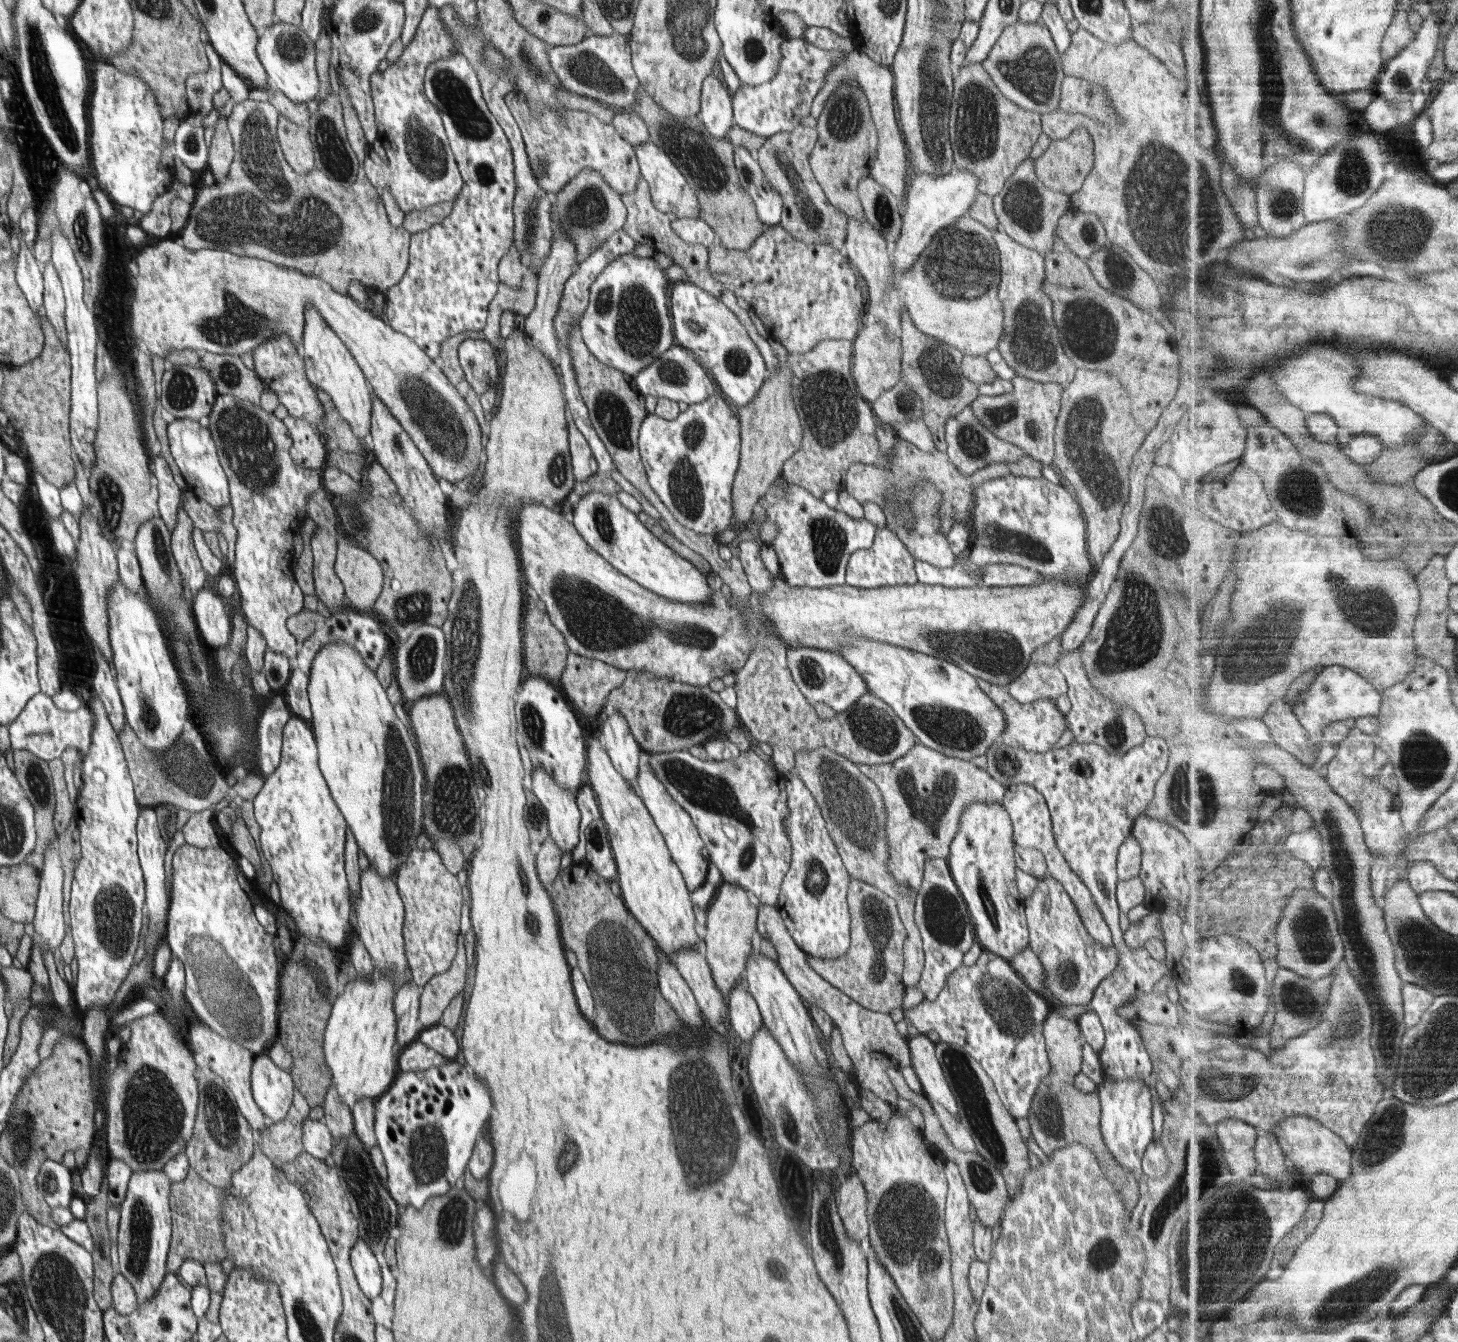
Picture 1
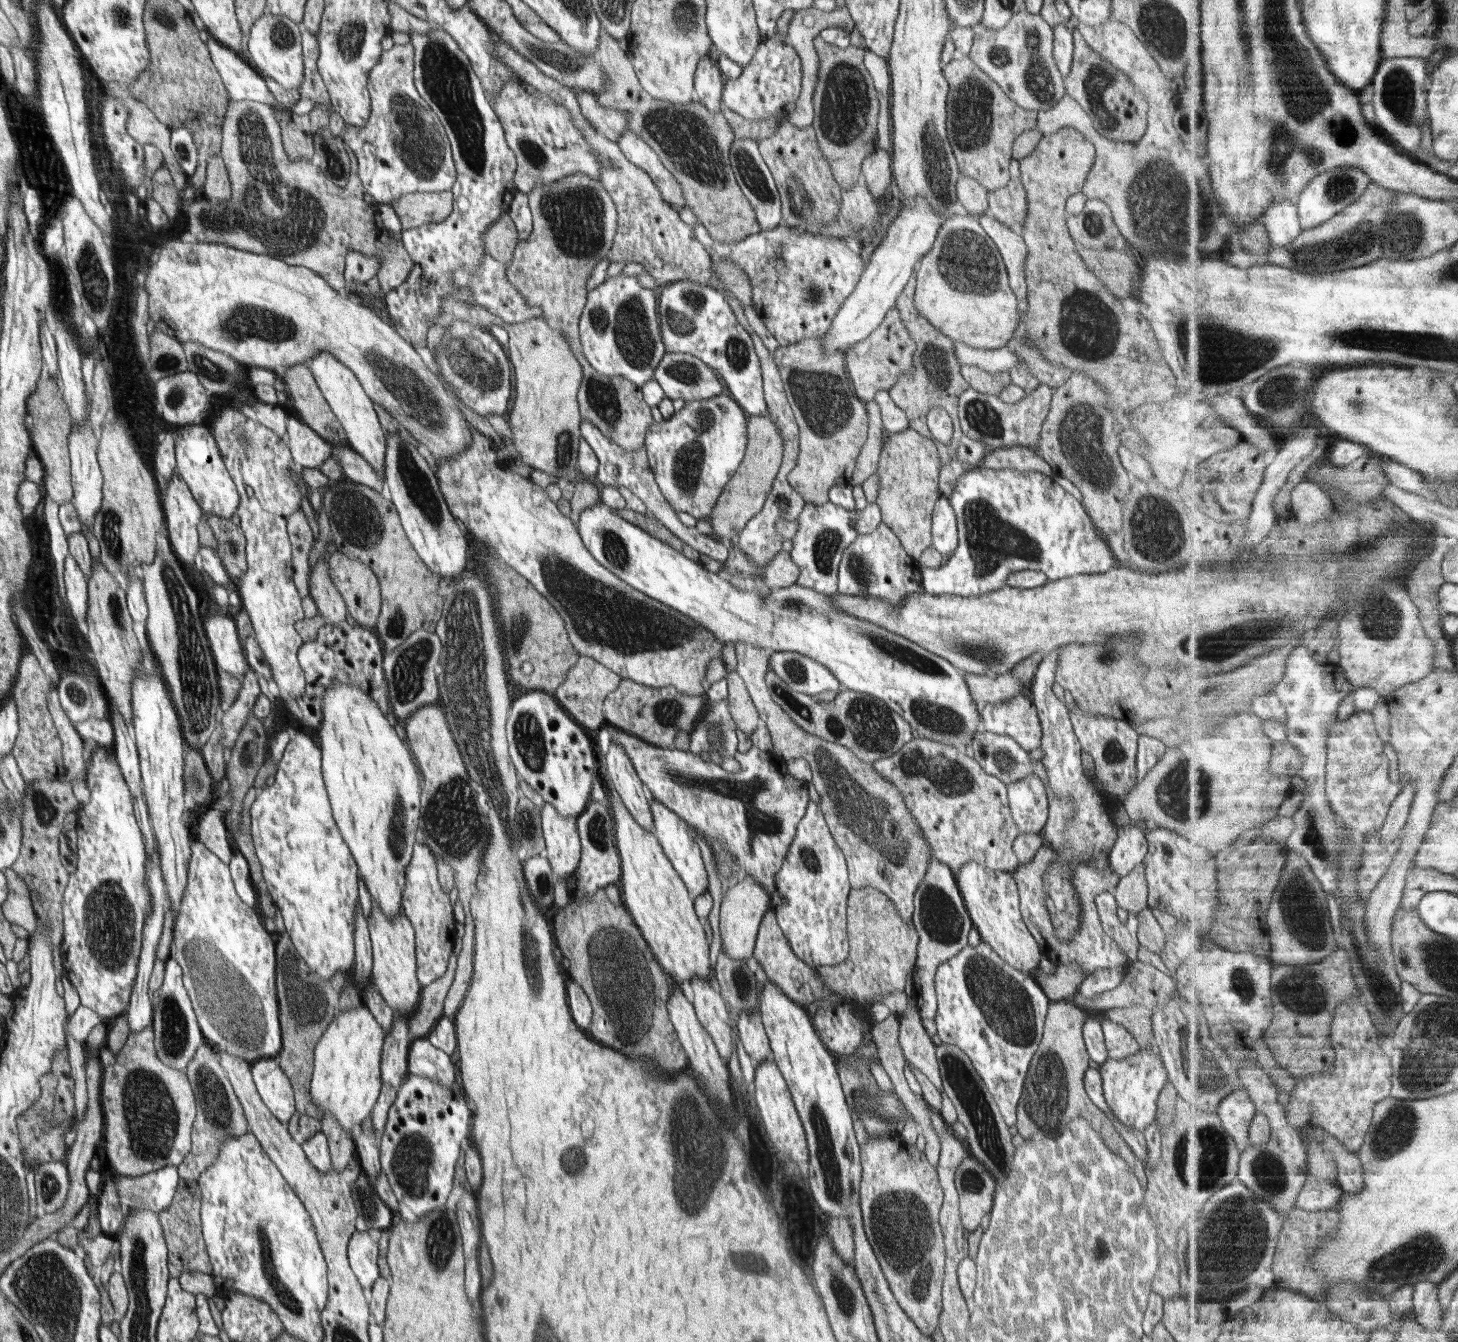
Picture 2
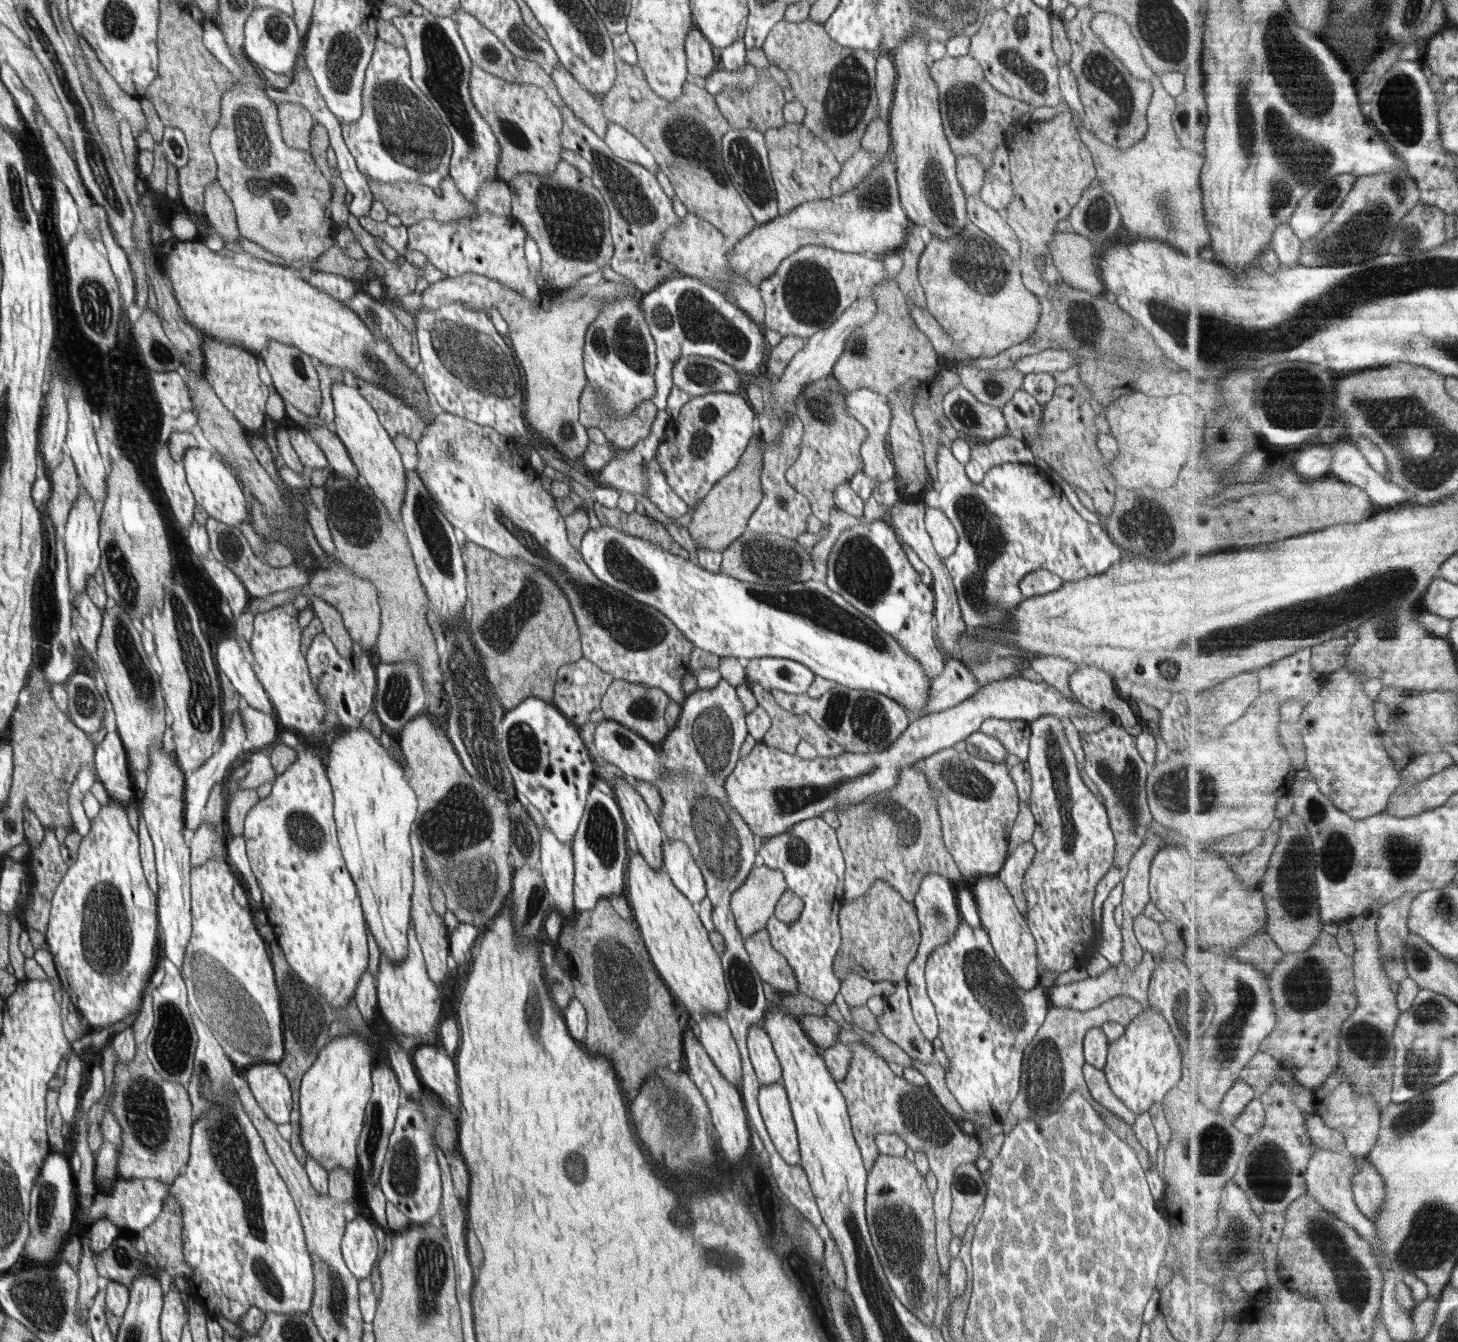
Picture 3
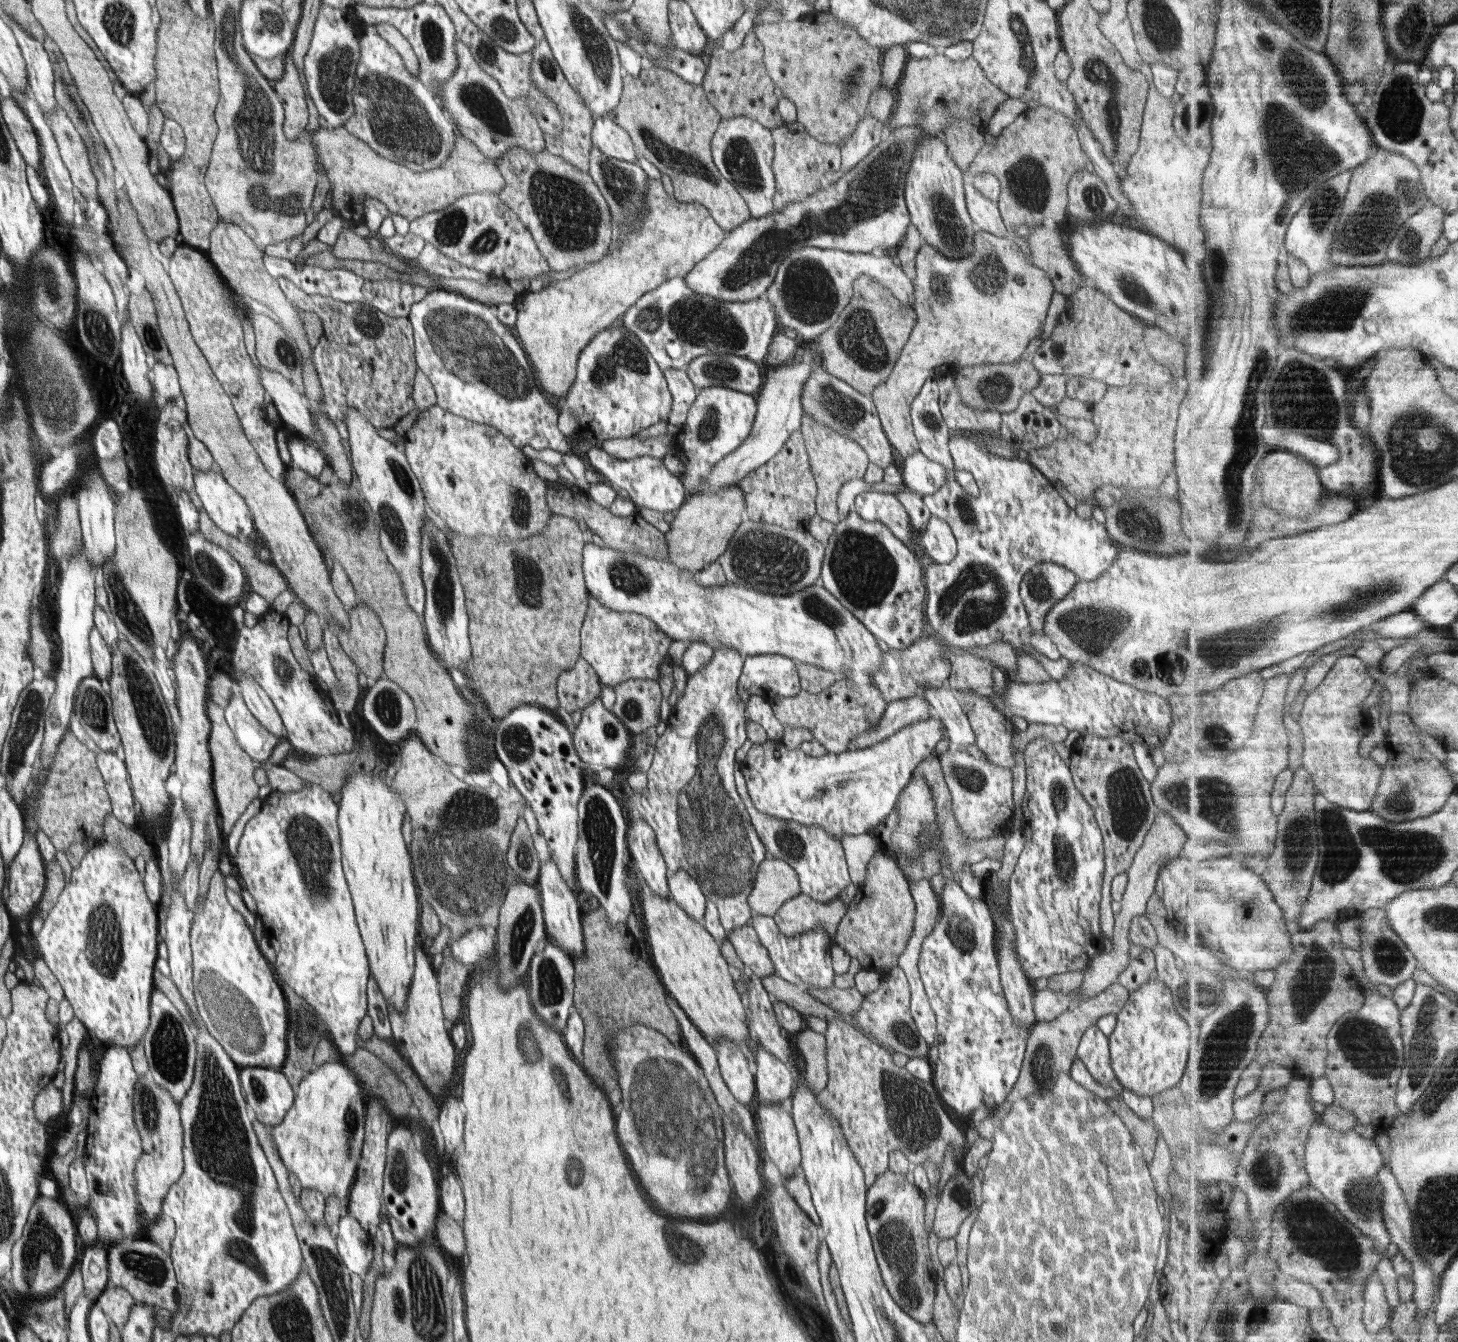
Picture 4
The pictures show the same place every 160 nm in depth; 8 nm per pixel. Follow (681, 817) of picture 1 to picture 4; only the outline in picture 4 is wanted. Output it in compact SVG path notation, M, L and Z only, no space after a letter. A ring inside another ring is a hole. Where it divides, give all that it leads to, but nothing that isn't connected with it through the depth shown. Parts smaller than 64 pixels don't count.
M678 869L667 877L671 897L690 915L692 920L704 923L706 897L701 886L686 869Z

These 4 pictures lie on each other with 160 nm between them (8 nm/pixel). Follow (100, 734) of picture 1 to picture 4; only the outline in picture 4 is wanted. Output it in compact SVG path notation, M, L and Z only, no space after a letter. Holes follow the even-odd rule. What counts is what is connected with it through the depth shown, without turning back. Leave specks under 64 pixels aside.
M103 836L100 843L95 844L87 850L85 856L77 868L72 869L70 880L62 889L61 895L58 897L56 904L50 909L48 917L44 919L42 929L33 937L38 943L38 952L40 952L40 959L50 968L57 980L62 986L65 999L72 1005L75 1017L82 1021L82 1024L87 1028L87 1032L99 1038L108 1046L126 1047L128 1050L133 1049L143 1040L145 1034L148 1032L148 1024L151 1024L150 1017L150 992L154 988L154 962L156 962L156 948L160 943L158 935L158 918L156 914L156 906L149 898L148 891L145 889L145 881L140 878L140 872L134 865L134 860L128 856L126 851L120 846L118 840L108 842Z

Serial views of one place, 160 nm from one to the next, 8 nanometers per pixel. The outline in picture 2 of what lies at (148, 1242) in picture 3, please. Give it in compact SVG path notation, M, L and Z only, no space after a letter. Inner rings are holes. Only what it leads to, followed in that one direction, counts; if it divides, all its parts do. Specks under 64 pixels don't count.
M179 1179L174 1199L168 1208L159 1213L161 1225L165 1229L165 1239L169 1247L169 1272L170 1276L179 1278L184 1271L194 1271L211 1274L213 1271L206 1243L202 1234L201 1190L195 1181Z

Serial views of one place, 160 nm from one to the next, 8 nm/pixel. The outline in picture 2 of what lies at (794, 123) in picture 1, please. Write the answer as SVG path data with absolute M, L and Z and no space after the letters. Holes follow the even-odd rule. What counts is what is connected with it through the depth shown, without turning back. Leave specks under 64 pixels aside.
M778 37L768 38L758 47L756 54L752 57L750 64L743 69L738 78L730 78L722 90L722 103L729 110L750 120L774 120L782 118L786 120L786 106L798 101L802 88L802 67L800 55L788 42L781 42Z

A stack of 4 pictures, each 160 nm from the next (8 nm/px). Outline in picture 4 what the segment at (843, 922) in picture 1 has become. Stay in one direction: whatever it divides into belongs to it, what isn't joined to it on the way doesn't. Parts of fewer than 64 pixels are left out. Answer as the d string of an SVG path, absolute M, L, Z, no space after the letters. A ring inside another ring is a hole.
M736 768L735 771L735 785L737 786L737 793L751 818L751 823L765 846L768 857L783 860L796 871L801 893L822 904L838 897L842 889L851 882L849 866L845 859L845 850L841 840L829 835L818 825L801 825L794 821L774 818L769 814L760 812L751 801L744 775L739 768ZM761 914L754 915L750 925L756 932L760 944L766 948L768 958L773 963L775 972L780 978L784 978L787 982L804 990L810 989L810 987L828 989L828 987L834 986L835 972L830 954L832 944L824 930L814 928L808 934L785 936L780 932L775 922Z

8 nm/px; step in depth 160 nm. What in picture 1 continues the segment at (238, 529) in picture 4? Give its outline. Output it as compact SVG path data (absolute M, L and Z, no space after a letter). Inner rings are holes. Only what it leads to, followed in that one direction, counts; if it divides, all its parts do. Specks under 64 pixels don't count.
M176 419L167 424L170 452L180 468L187 490L204 500L214 509L220 509L232 502L229 488L229 478L221 466L220 453L217 451L216 440L205 422L194 419Z

